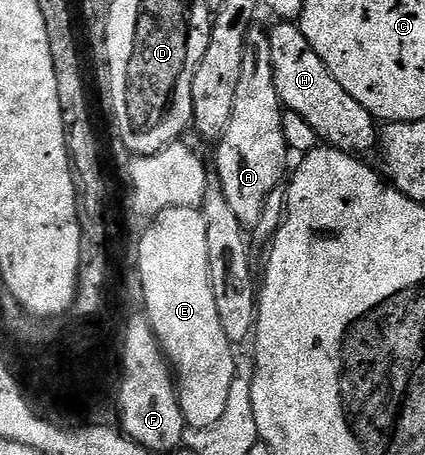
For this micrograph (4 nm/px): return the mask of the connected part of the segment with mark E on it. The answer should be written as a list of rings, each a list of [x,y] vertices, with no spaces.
[[[171,207],[154,217],[144,227],[141,234],[141,243],[139,244],[139,270],[142,273],[143,280],[143,303],[144,313],[147,315],[153,331],[157,337],[157,343],[171,367],[172,373],[175,375],[175,385],[177,387],[177,403],[181,405],[181,411],[185,417],[186,427],[194,430],[202,430],[211,424],[215,424],[215,420],[219,420],[219,416],[223,416],[223,408],[227,408],[227,396],[231,392],[231,376],[233,375],[233,363],[235,361],[234,347],[227,340],[227,336],[223,332],[223,324],[219,324],[219,312],[215,312],[215,296],[211,292],[211,280],[209,279],[209,261],[207,260],[207,224],[205,223],[205,215],[200,209],[191,207]]]

